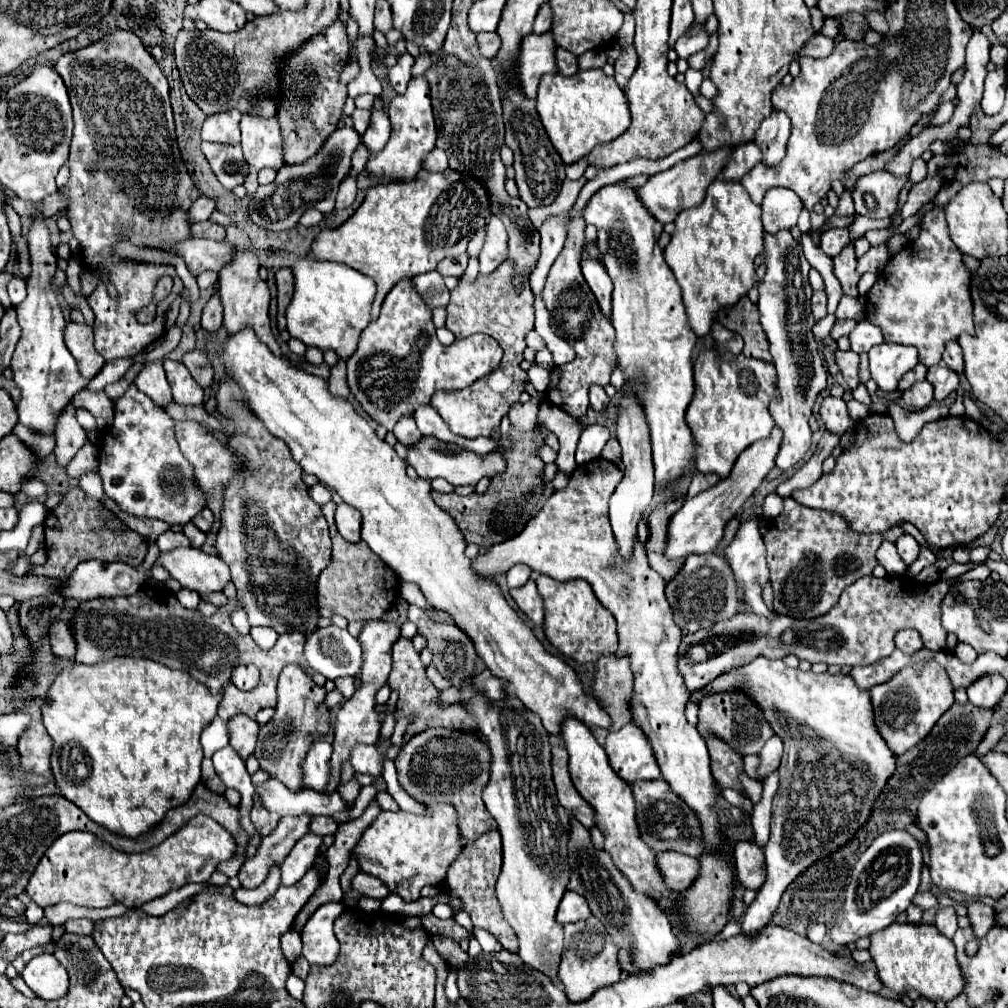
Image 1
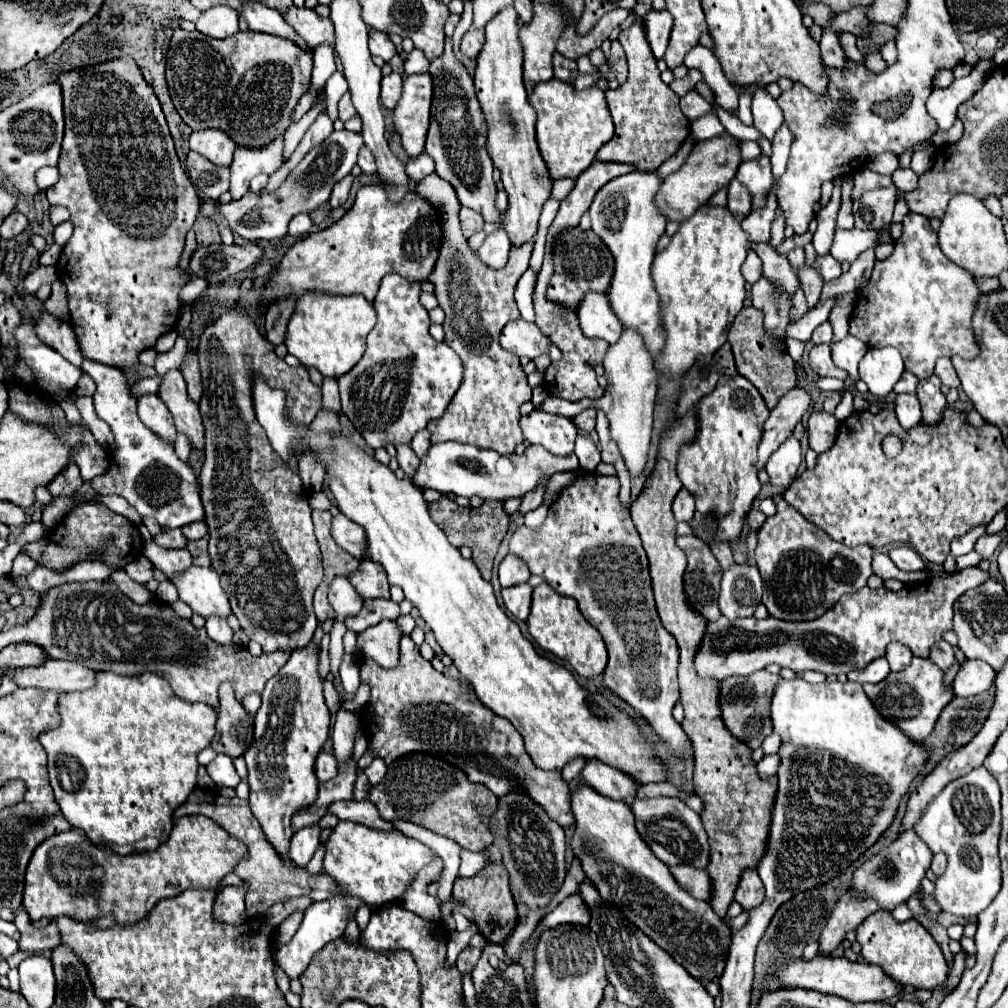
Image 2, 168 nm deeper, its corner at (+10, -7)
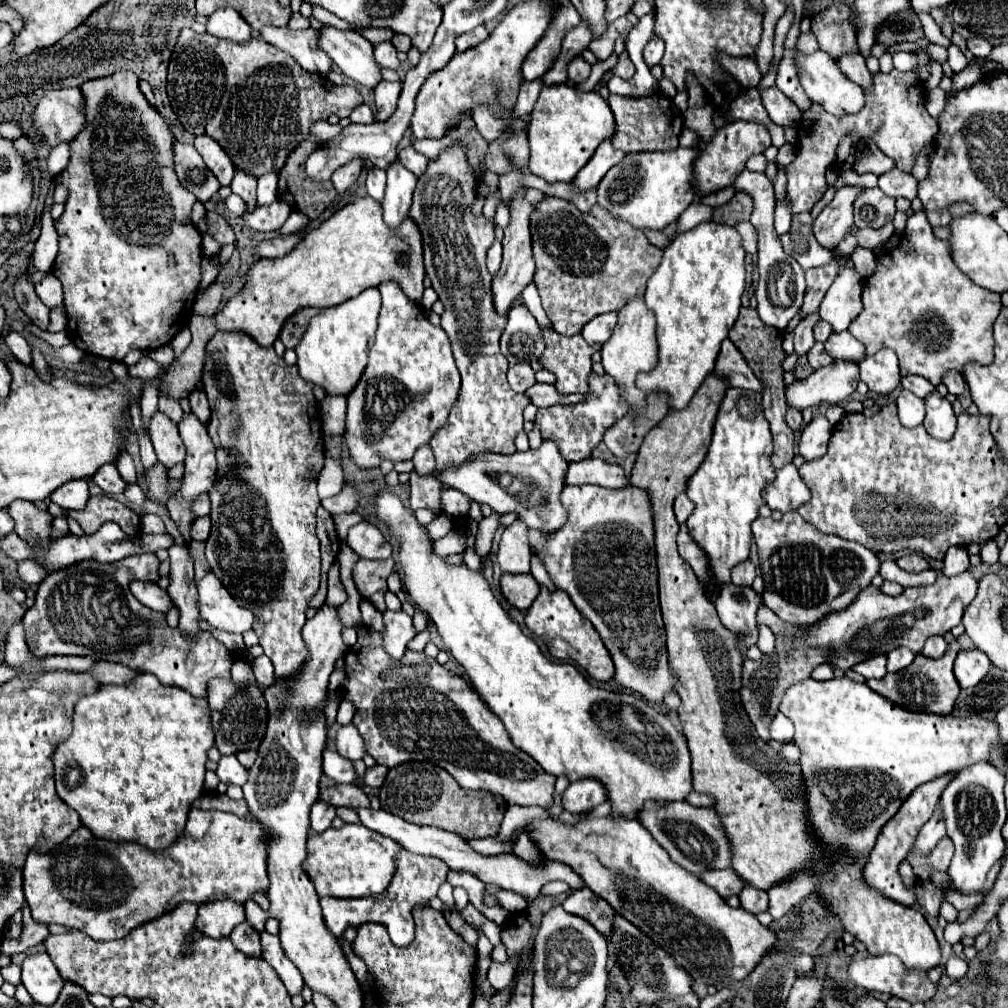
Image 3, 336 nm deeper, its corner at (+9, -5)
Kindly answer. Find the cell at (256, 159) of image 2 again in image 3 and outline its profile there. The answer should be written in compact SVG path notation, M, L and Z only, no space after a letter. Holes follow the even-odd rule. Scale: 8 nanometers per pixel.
M236 171L234 179L232 179L232 193L240 195L246 203L246 211L252 211L252 207L256 207L256 179L242 173L242 171Z

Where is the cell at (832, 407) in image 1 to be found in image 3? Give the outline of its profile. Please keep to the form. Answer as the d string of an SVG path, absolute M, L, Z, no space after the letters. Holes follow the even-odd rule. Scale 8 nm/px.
M816 417L812 419L804 429L802 429L802 435L800 435L800 441L798 441L798 453L806 459L806 461L812 461L812 459L820 459L828 447L828 441L830 441L830 435L832 435L832 425L828 423L826 417Z

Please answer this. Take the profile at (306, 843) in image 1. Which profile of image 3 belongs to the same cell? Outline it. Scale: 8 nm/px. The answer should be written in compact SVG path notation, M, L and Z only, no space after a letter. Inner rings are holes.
M318 799L316 805L312 805L310 827L320 833L320 831L324 831L324 829L328 829L328 827L332 825L332 819L334 819L334 817L336 817L336 809Z

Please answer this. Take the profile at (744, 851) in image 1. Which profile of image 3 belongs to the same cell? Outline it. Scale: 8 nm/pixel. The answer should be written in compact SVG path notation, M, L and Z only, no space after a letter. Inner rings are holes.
M748 885L748 887L744 887L740 891L738 897L740 897L742 909L746 909L746 911L750 911L754 915L758 915L758 913L768 909L768 893L766 891L758 891L758 889Z

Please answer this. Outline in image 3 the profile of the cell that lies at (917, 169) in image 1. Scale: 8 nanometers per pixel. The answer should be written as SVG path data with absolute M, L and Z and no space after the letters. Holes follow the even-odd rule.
M892 169L892 171L878 177L878 187L890 197L906 197L912 201L916 197L918 181L910 173L904 173L900 169Z

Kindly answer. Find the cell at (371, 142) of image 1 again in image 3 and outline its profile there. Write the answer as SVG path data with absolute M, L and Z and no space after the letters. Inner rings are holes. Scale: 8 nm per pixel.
M370 169L368 179L366 179L366 191L372 199L382 201L384 197L384 187L386 187L386 173L382 169Z

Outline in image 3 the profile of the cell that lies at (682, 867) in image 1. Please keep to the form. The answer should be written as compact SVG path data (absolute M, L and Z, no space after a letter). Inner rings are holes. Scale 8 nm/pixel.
M732 869L706 871L706 873L700 875L700 879L702 879L706 885L714 887L714 889L720 893L720 897L724 897L724 899L728 899L730 895L738 895L738 893L744 889L744 885L746 885L744 879L740 879L740 877L736 875L736 871L732 871Z

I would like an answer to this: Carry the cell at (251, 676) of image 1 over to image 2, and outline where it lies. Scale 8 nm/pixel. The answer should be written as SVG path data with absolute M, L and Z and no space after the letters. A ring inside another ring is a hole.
M231 681L219 687L219 713L217 713L217 733L211 741L213 751L229 755L231 759L241 757L245 751L245 741L253 733L253 717L249 717L243 705L235 699Z

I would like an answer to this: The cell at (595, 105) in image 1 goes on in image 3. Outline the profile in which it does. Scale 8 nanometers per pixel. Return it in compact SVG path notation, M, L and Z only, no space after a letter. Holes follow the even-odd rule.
M570 85L542 87L528 123L530 171L546 183L570 183L588 163L596 147L616 131L614 115L598 91L580 91Z

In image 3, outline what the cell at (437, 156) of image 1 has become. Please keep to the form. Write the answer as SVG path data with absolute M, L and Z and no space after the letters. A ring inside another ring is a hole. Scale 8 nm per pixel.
M412 145L404 147L404 149L398 153L398 161L400 161L400 165L404 165L408 171L412 171L416 177L420 177L420 175L426 171L426 165L428 165L428 157L424 157L422 153L414 151Z

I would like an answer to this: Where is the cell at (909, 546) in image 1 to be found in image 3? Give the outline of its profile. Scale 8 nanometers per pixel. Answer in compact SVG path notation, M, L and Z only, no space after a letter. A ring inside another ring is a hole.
M918 553L900 557L900 559L896 559L896 563L898 563L904 571L912 571L912 573L920 573L920 571L930 569L930 563L928 563L922 555L918 555Z

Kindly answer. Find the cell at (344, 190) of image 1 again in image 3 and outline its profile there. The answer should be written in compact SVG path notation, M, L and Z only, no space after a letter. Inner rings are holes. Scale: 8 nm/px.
M352 159L352 163L346 163L344 167L338 167L332 175L332 183L338 189L338 193L344 193L350 185L356 183L360 171L364 167L364 159Z

